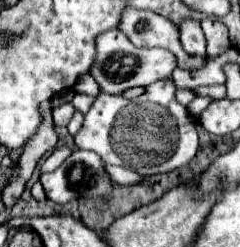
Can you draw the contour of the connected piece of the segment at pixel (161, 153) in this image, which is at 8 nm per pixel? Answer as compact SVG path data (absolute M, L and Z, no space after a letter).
M173 79L155 81L137 99L99 93L85 115L81 131L73 139L77 147L95 151L105 163L121 165L141 175L159 175L185 167L199 149L197 121L175 99Z

